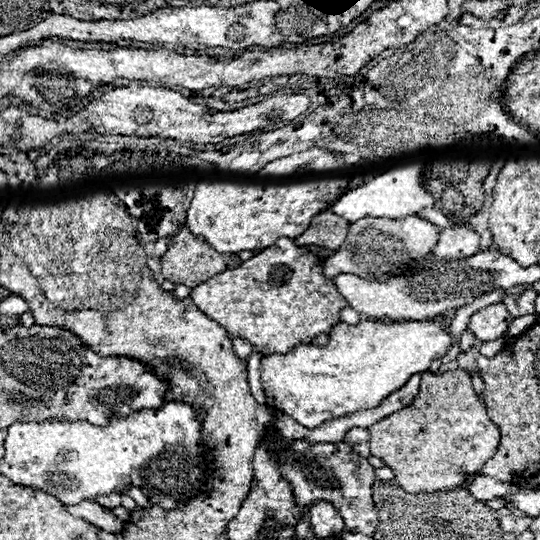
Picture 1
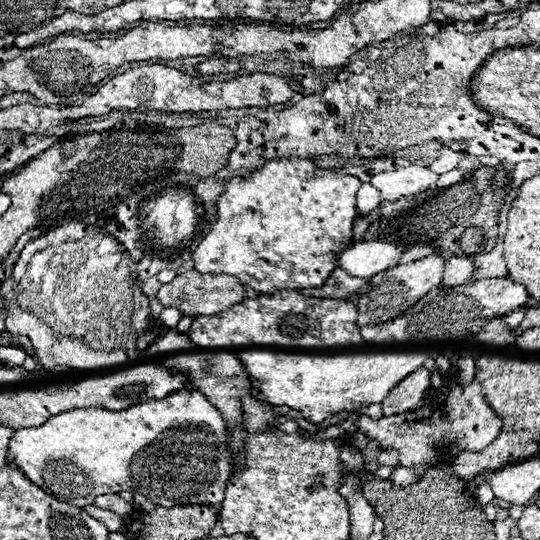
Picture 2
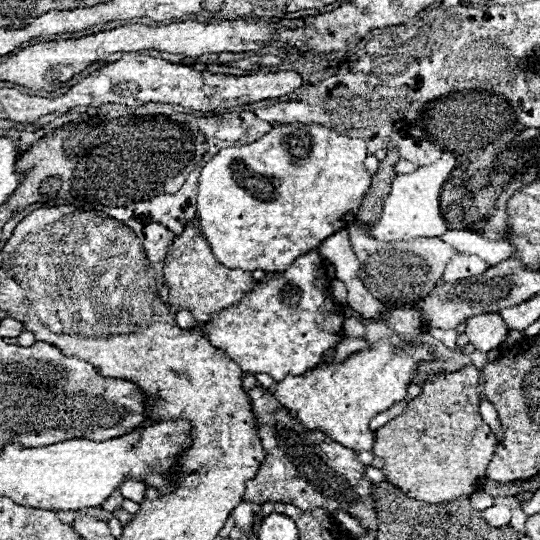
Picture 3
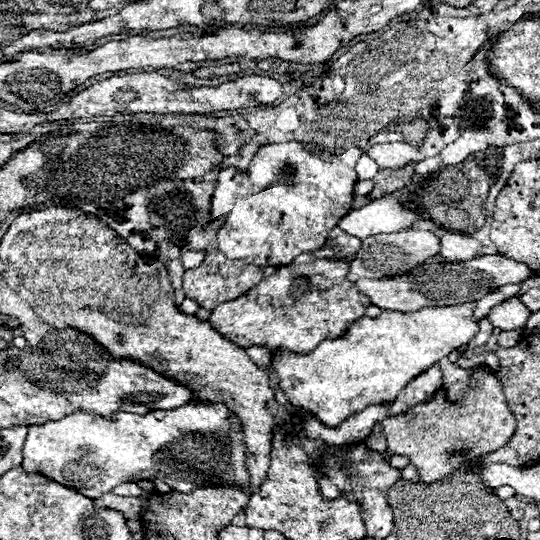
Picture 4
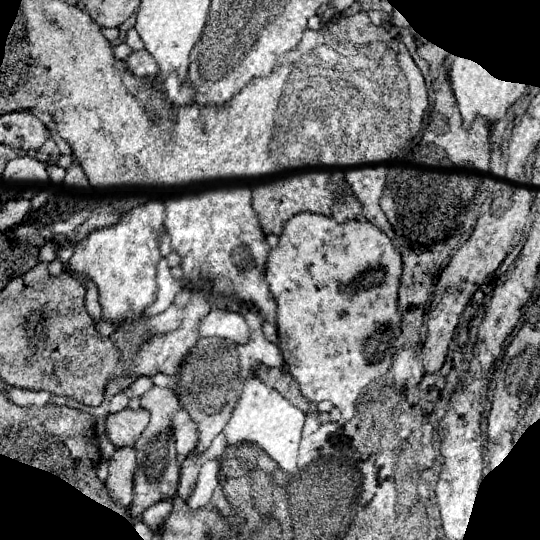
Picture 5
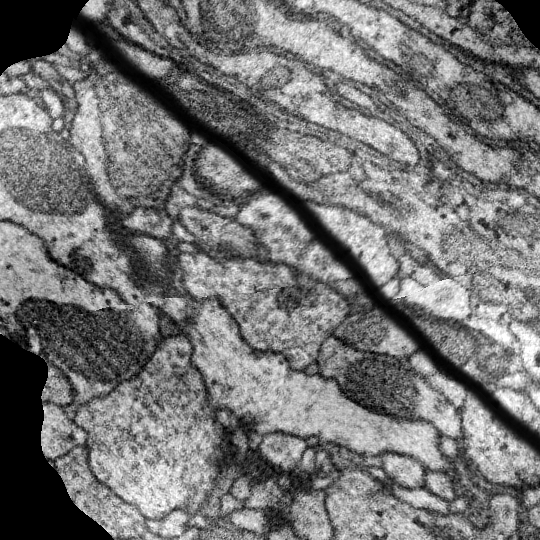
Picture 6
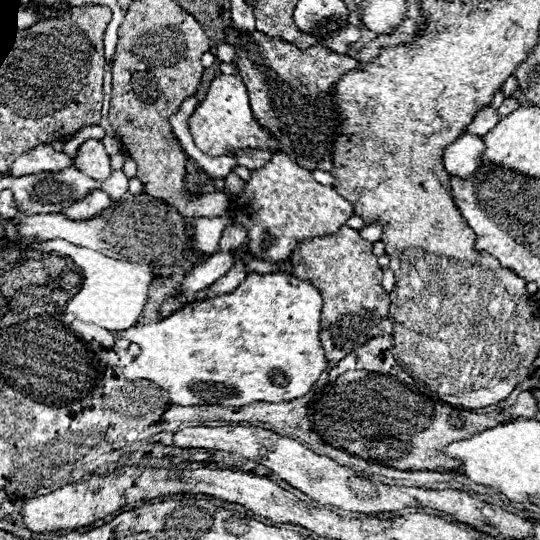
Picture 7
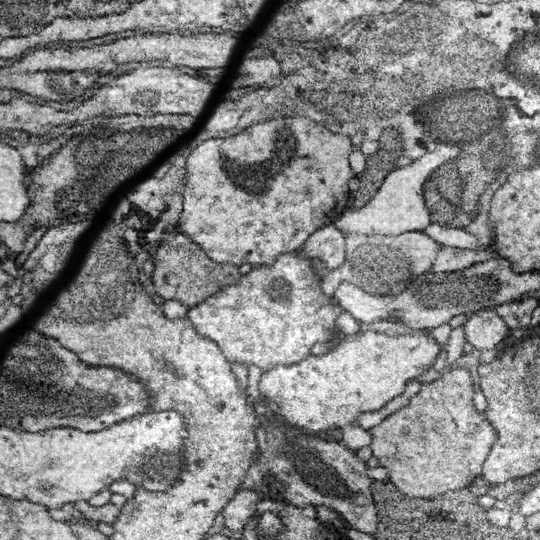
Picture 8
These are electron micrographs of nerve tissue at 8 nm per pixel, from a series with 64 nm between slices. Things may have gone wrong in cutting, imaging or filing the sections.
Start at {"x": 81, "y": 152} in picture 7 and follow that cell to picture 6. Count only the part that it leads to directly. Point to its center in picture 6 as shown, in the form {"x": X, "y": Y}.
{"x": 405, "y": 471}

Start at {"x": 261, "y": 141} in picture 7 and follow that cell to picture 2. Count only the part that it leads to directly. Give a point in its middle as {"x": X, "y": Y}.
{"x": 359, "y": 366}

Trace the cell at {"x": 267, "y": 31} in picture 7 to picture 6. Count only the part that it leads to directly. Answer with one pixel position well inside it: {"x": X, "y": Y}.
{"x": 109, "y": 517}

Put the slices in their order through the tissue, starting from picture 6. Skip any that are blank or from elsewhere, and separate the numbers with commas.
6, 2, 4, 1, 8, 3, 5, 7

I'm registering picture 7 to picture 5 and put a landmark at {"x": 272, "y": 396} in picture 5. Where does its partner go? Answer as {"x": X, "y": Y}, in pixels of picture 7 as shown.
{"x": 140, "y": 296}

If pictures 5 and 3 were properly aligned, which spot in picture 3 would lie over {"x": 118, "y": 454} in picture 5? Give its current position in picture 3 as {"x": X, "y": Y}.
{"x": 509, "y": 324}

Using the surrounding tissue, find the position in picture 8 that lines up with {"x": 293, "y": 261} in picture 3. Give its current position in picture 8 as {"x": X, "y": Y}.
{"x": 281, "y": 254}

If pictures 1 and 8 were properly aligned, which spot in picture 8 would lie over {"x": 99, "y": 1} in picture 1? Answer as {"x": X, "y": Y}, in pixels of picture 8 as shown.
{"x": 103, "y": 1}

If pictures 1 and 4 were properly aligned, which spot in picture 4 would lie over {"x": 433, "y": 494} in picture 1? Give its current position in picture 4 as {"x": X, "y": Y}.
{"x": 445, "y": 487}

